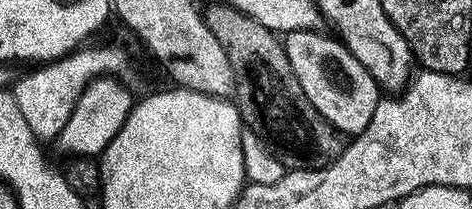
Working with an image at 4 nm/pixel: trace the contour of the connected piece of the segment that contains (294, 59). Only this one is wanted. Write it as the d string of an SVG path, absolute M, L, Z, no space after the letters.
M311 30L286 32L283 42L289 70L299 81L304 100L342 134L354 135L365 129L374 116L381 89L376 76L362 65L340 39L325 34Z

